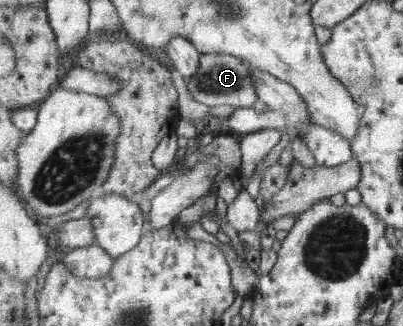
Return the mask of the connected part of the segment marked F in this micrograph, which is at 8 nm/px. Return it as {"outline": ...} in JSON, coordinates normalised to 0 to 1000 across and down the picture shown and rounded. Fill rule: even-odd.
{"outline":[[[501,163],[491,224],[464,248],[464,264],[486,310],[521,328],[625,328],[643,304],[618,196],[603,178],[566,163]]]}

